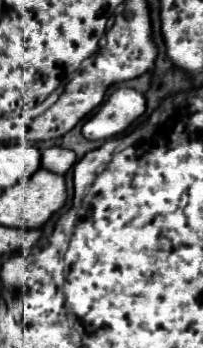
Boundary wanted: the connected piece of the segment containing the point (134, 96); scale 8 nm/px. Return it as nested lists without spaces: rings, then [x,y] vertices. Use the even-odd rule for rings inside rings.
[[[130,87],[114,89],[98,111],[82,125],[82,135],[92,141],[104,141],[130,127],[146,109],[144,95]]]

